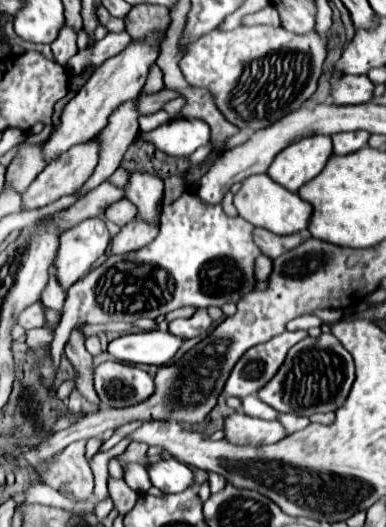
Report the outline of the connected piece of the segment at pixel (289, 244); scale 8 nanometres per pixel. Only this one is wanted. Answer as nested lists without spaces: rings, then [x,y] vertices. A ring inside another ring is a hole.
[[[254,228],[252,230],[252,240],[254,244],[260,248],[262,254],[266,254],[268,258],[274,258],[274,256],[280,256],[282,252],[286,252],[288,248],[296,248],[298,244],[302,244],[304,240],[310,238],[310,232],[308,230],[300,230],[300,232],[294,232],[294,234],[288,234],[288,236],[278,236],[278,234],[272,234],[268,230],[262,230],[262,228]]]

